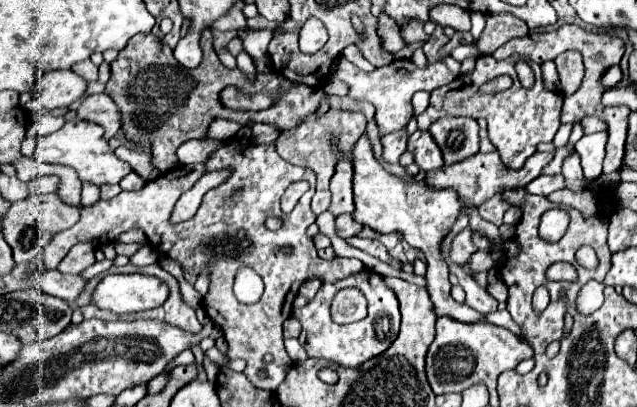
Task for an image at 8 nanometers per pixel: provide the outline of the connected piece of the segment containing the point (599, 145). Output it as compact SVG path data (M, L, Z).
M607 132L597 134L585 134L577 144L575 152L581 158L581 168L585 178L599 178L601 166L605 158L605 144L607 144Z

